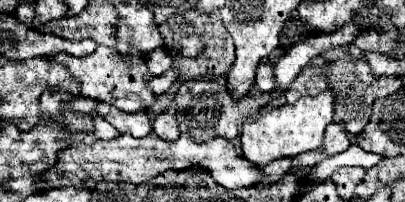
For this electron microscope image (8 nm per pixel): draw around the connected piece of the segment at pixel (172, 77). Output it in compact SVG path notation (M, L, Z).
M170 68L170 70L164 72L162 76L154 76L154 78L148 82L148 88L152 88L152 92L156 92L156 94L160 96L160 94L168 92L168 90L174 86L176 80L178 80L178 72L176 72L174 68Z

